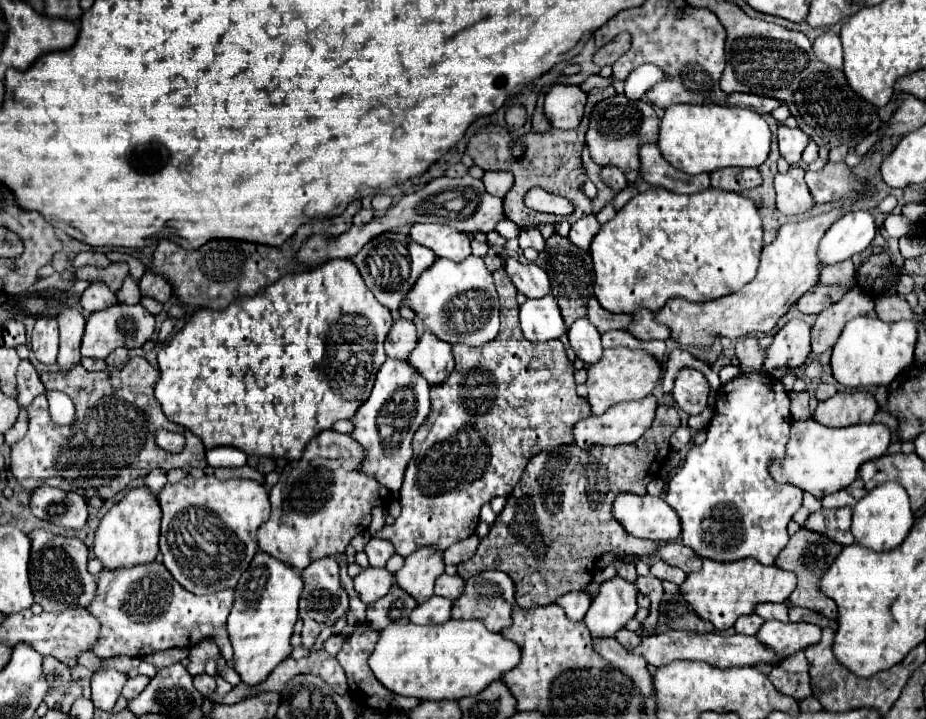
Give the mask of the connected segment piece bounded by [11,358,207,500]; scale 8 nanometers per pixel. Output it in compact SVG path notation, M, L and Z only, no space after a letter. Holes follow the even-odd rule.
M131 358L123 368L107 366L101 372L87 372L83 366L75 366L75 370L71 370L71 374L67 374L67 376L61 376L59 372L45 372L41 376L41 382L43 382L45 390L65 392L75 404L75 420L73 420L71 426L57 426L51 420L45 394L37 396L27 406L27 410L29 410L29 432L25 434L23 440L19 440L17 444L11 446L11 472L17 478L17 482L21 486L25 486L27 490L35 490L35 488L47 484L47 486L55 486L55 488L61 488L61 490L67 490L67 492L75 490L83 498L99 496L103 500L109 500L109 498L119 496L123 490L127 490L131 480L143 478L155 468L159 468L163 472L167 472L171 468L181 468L181 470L205 468L207 466L207 456L205 456L203 442L191 430L169 422L165 418L159 402L155 400L153 386L159 378L157 374L159 374L157 368L153 368L145 358ZM159 428L173 430L173 432L183 432L183 436L187 440L185 450L181 454L169 454L169 452L161 450L155 444L155 438L153 438L153 432L159 430Z

